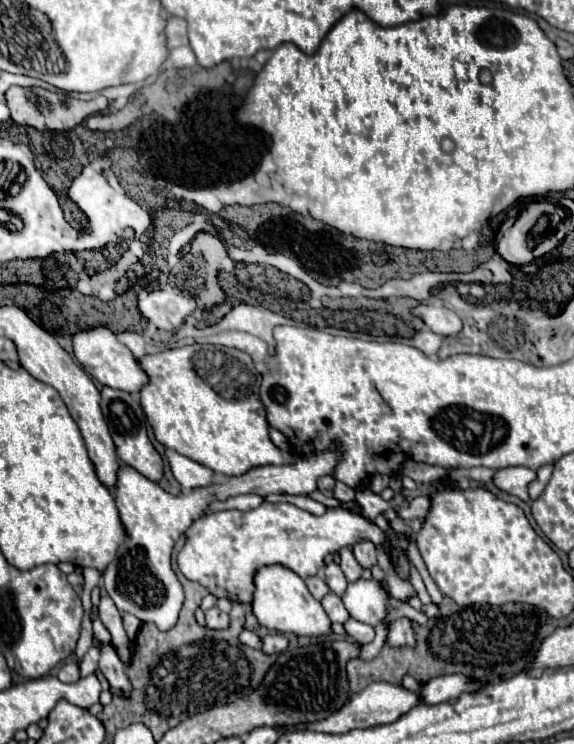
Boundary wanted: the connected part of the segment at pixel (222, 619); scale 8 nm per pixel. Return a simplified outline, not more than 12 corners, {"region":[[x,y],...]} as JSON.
{"region":[[216,606],[204,612],[206,628],[228,628],[228,614]]}

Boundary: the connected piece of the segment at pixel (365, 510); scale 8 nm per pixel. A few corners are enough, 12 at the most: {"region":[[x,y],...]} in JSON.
{"region":[[369,487],[358,489],[362,516],[372,520],[390,506],[402,506],[398,492],[390,501]]}

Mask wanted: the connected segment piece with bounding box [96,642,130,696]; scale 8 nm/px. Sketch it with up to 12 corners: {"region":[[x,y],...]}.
{"region":[[100,646],[100,672],[130,696],[126,666],[114,646]]}

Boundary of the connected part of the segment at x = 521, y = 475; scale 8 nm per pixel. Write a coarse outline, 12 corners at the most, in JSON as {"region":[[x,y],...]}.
{"region":[[526,466],[498,468],[494,484],[528,502],[536,472]]}

